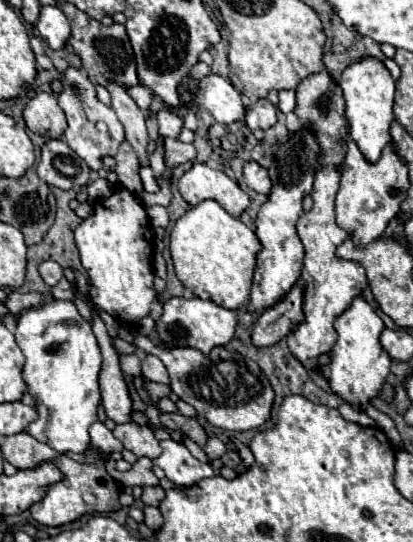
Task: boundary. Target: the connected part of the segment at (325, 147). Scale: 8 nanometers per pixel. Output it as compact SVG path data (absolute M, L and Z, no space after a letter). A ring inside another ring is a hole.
M328 70L306 76L296 88L294 114L300 118L300 124L312 130L320 146L320 158L322 158L322 166L316 170L316 176L314 176L314 190L312 190L314 206L312 210L304 212L296 224L298 236L306 250L304 270L302 270L302 280L306 284L306 290L304 290L306 322L300 324L294 334L288 336L288 348L308 370L316 366L316 358L320 354L328 352L334 346L336 342L334 320L350 306L350 300L362 294L362 290L366 288L364 266L360 262L342 260L336 256L336 248L348 236L346 230L336 224L336 210L334 210L334 198L342 176L342 162L348 150L346 148L348 120L344 114L344 106L346 102L342 96L342 88L328 74Z

